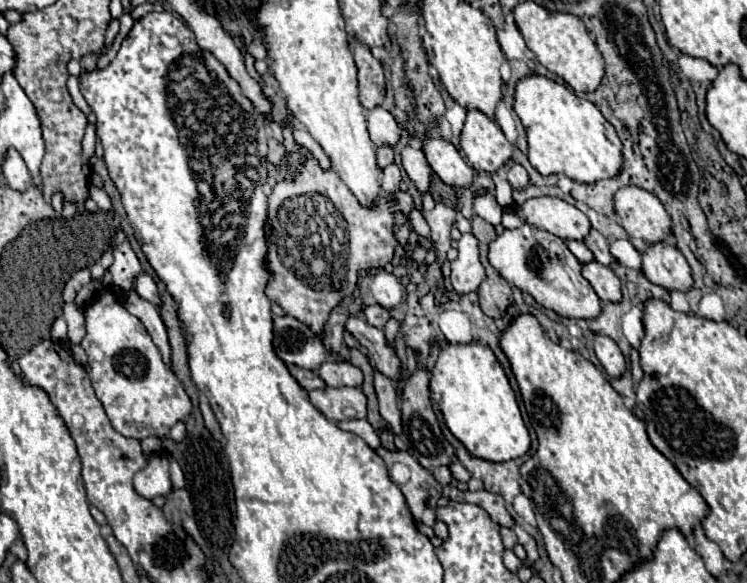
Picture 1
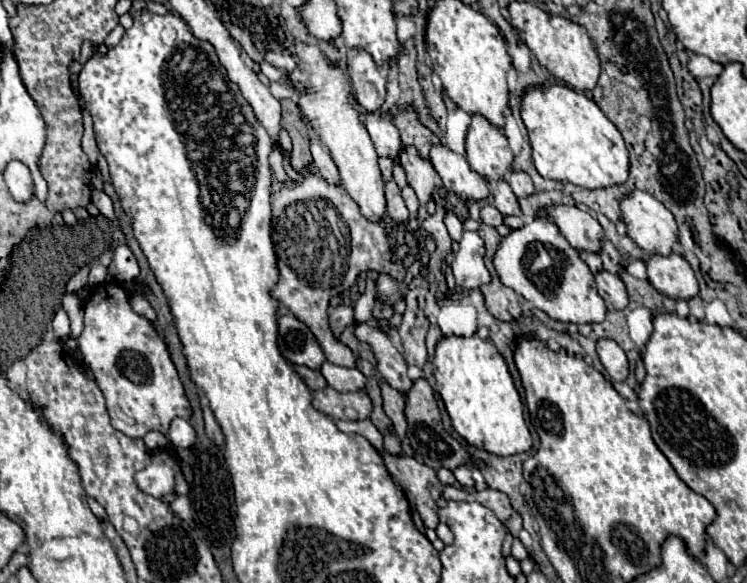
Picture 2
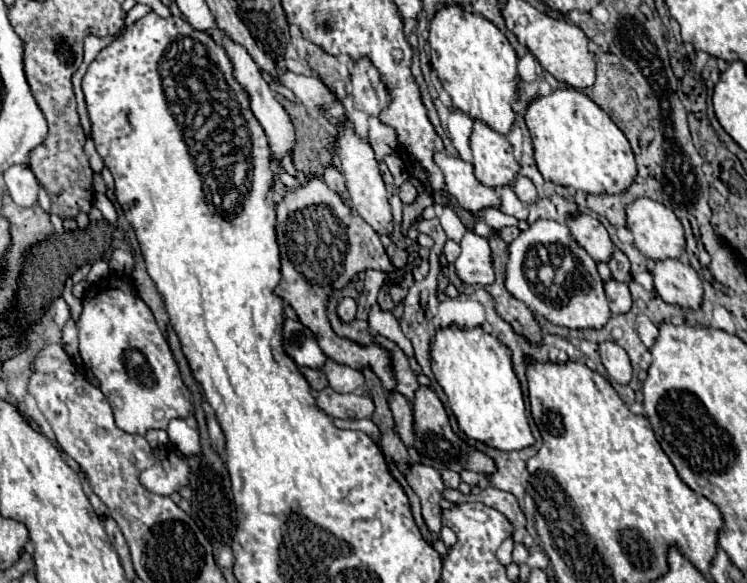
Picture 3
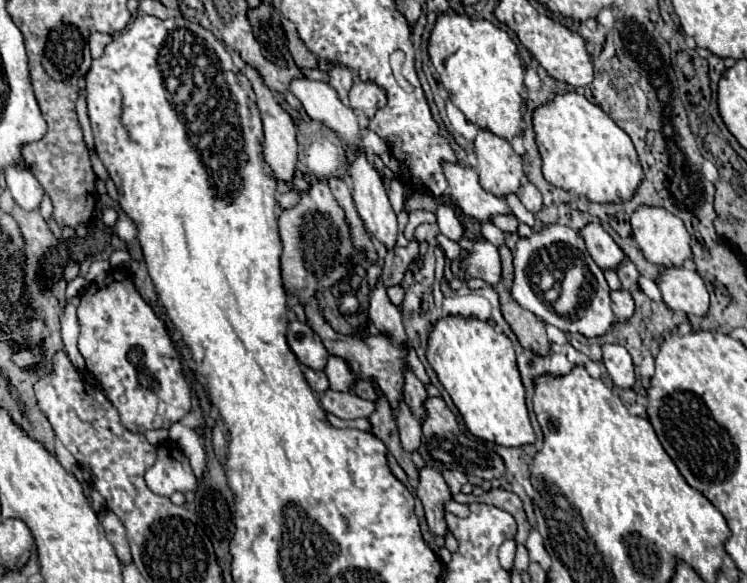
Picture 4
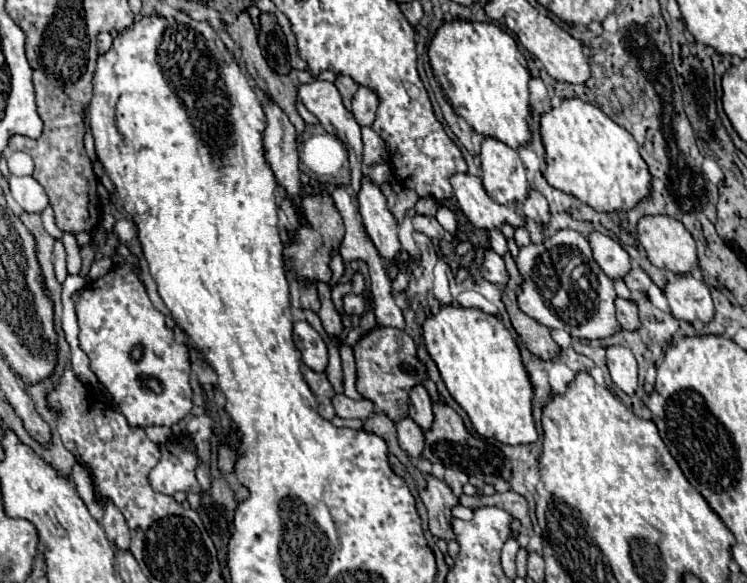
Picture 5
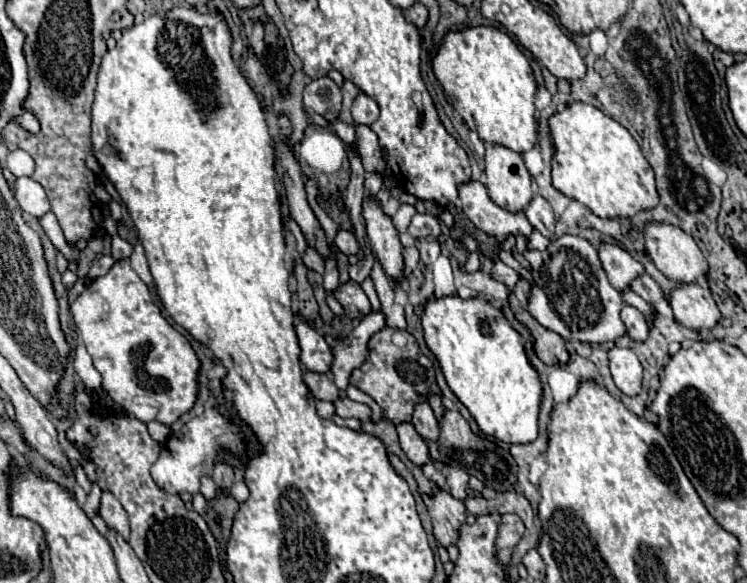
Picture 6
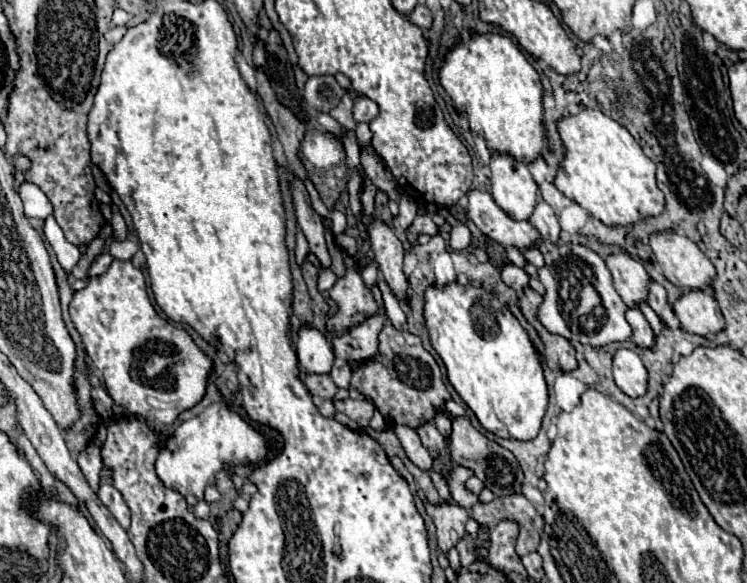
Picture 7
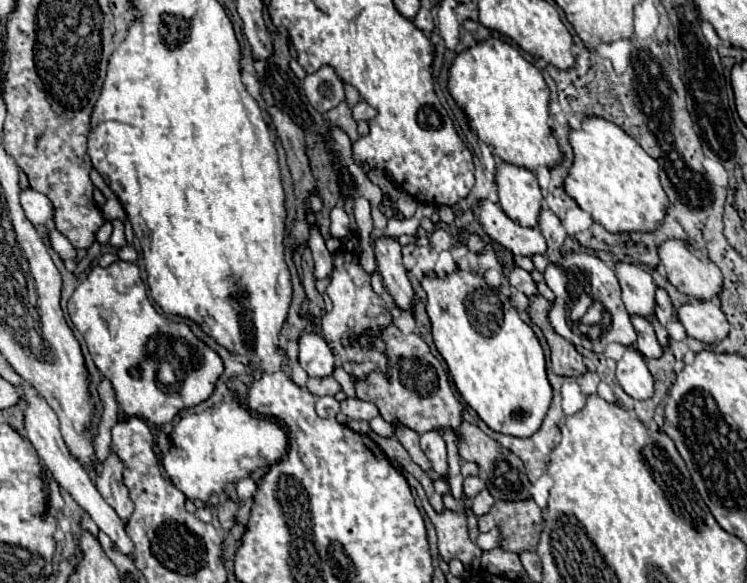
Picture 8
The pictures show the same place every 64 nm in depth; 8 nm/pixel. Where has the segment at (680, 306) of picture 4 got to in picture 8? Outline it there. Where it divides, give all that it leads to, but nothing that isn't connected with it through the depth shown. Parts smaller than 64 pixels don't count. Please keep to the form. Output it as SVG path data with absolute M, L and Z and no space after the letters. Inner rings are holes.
M692 300L690 304L684 304L678 310L678 320L690 338L696 338L704 344L716 344L730 332L730 324L716 300Z

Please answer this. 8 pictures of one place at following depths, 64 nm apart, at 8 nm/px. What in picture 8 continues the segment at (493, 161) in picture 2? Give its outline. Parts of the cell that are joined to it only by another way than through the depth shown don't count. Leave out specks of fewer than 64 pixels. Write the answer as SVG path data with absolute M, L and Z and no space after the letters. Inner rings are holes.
M500 162L496 172L496 186L500 206L506 216L518 222L520 226L536 228L538 214L542 210L542 190L534 172Z

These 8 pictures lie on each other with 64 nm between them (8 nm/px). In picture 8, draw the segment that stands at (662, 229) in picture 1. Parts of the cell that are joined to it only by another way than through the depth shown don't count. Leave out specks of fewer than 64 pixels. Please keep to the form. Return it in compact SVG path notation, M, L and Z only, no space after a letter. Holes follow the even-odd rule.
M666 240L660 246L660 260L668 280L686 296L712 300L722 292L724 278L716 264L682 240Z

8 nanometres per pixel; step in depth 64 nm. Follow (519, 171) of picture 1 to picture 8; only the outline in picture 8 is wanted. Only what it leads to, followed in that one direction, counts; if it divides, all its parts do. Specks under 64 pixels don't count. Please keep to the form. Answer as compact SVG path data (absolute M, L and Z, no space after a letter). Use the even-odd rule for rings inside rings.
M542 210L540 212L540 230L546 238L548 248L552 248L552 250L560 250L566 236L568 236L562 222L558 220L558 216L552 210Z

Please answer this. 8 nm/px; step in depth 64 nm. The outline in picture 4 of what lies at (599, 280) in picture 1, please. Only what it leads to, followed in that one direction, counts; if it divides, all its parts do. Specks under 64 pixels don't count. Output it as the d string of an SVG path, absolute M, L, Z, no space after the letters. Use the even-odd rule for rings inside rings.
M628 290L612 292L612 310L620 322L628 322L634 316L634 300Z

